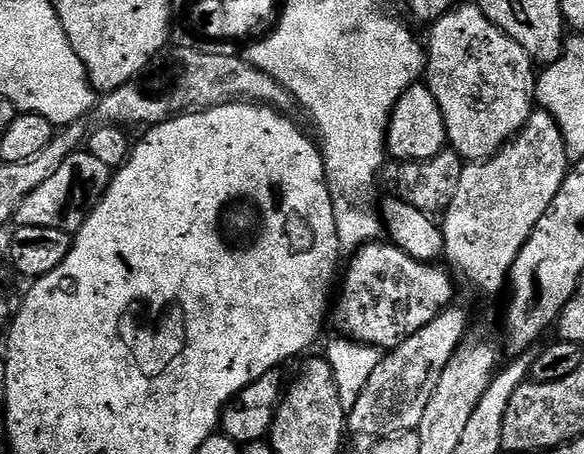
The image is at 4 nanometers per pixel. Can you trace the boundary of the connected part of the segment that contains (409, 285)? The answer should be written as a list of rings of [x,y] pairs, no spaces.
[[[391,242],[364,244],[351,253],[349,260],[352,261],[349,262],[348,269],[347,264],[343,269],[342,283],[338,288],[340,301],[337,304],[335,301],[330,312],[331,323],[332,320],[336,323],[336,328],[340,331],[337,333],[341,337],[356,340],[360,344],[371,344],[373,348],[391,350],[418,334],[422,326],[434,322],[434,318],[438,318],[438,314],[453,303],[452,295],[455,294],[456,288],[452,285],[453,273],[447,267],[439,268],[441,265],[436,262],[418,262]]]

